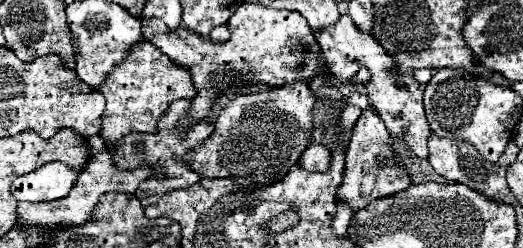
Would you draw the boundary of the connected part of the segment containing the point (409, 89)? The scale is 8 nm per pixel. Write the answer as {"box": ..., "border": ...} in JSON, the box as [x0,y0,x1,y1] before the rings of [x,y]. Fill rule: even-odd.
{"box":[314,16,430,158],"border":[[[340,16],[340,20],[330,26],[324,28],[320,32],[314,34],[322,52],[324,52],[324,60],[332,72],[334,78],[338,78],[342,84],[350,84],[352,78],[356,76],[356,72],[364,66],[370,70],[370,80],[366,82],[366,96],[360,92],[354,92],[348,98],[348,104],[354,104],[358,108],[366,108],[368,100],[370,104],[376,108],[378,116],[384,120],[388,132],[400,140],[404,140],[404,144],[408,146],[408,150],[418,156],[418,158],[428,158],[428,136],[430,136],[430,126],[426,122],[424,116],[424,106],[422,106],[422,96],[424,96],[424,84],[416,82],[410,74],[398,74],[396,68],[392,68],[392,56],[388,56],[384,52],[384,48],[368,34],[360,32],[350,16]]]}

